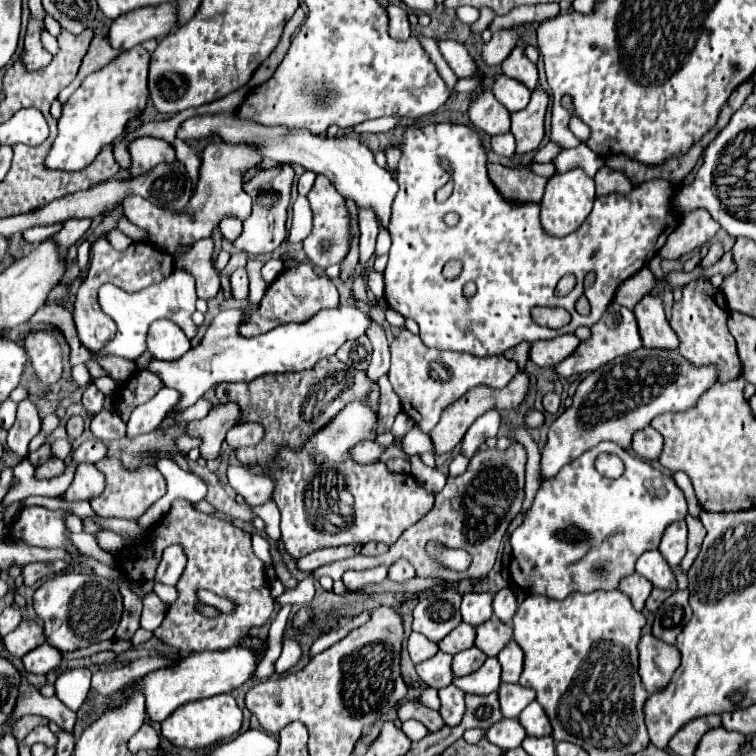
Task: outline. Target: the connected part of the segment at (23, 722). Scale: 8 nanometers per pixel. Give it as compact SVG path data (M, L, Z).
M24 716L24 718L16 720L16 724L12 726L12 736L14 736L18 742L22 742L22 740L26 738L26 734L28 734L32 728L36 728L38 724L48 724L48 718L44 718L44 716Z

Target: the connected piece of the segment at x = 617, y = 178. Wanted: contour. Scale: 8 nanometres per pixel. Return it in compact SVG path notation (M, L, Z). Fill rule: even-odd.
M608 166L600 168L600 172L596 172L594 176L594 182L596 182L596 196L606 196L606 194L628 194L630 192L630 180L622 174L622 172L616 172Z

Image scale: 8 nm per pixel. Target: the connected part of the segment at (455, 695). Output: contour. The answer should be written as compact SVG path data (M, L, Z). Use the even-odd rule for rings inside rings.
M446 686L440 690L440 716L448 726L458 726L464 716L464 692L456 686Z

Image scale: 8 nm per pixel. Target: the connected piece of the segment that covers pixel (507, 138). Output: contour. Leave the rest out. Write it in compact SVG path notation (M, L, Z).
M510 132L492 136L492 150L500 156L512 156L514 154L514 136Z

